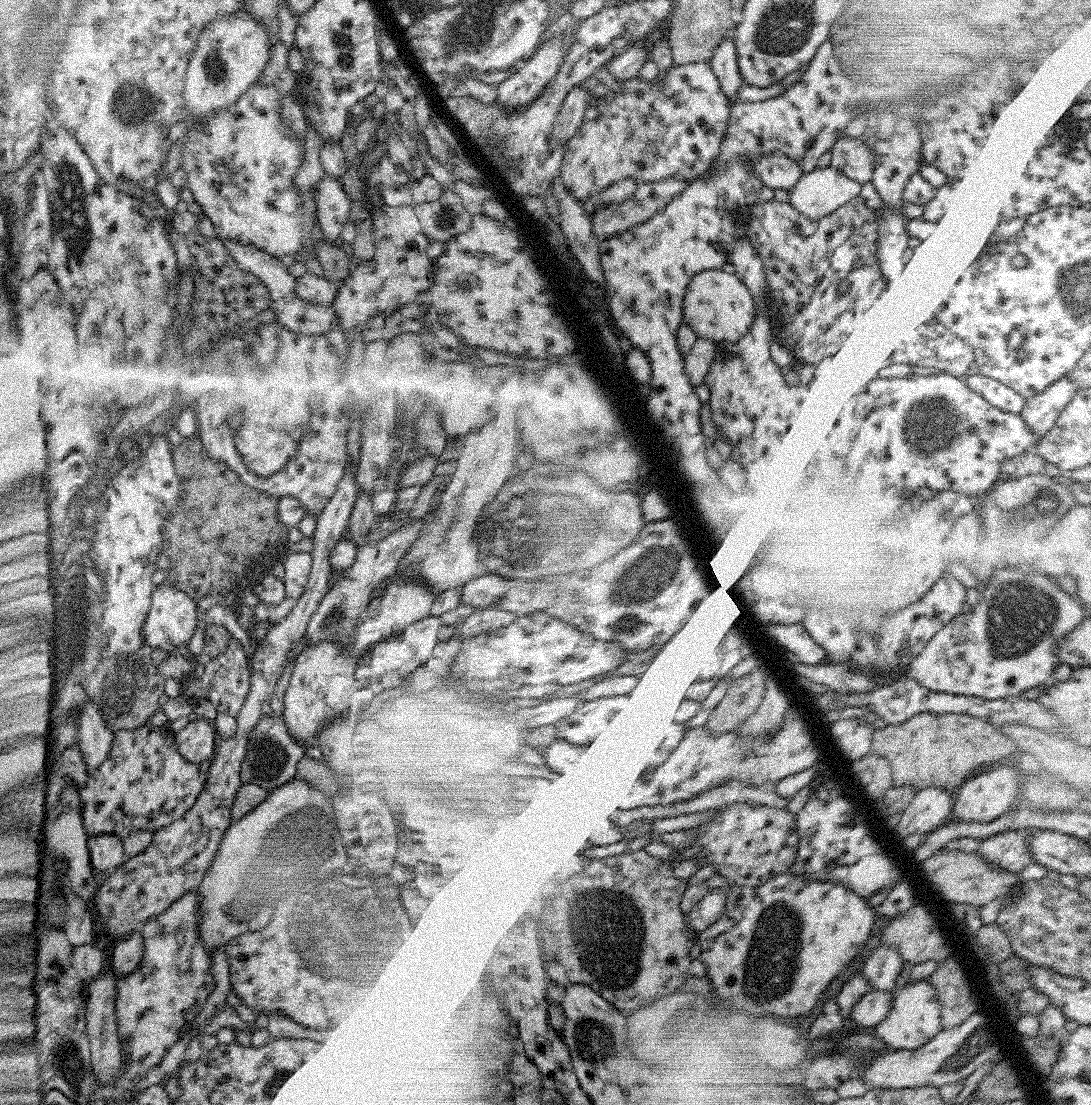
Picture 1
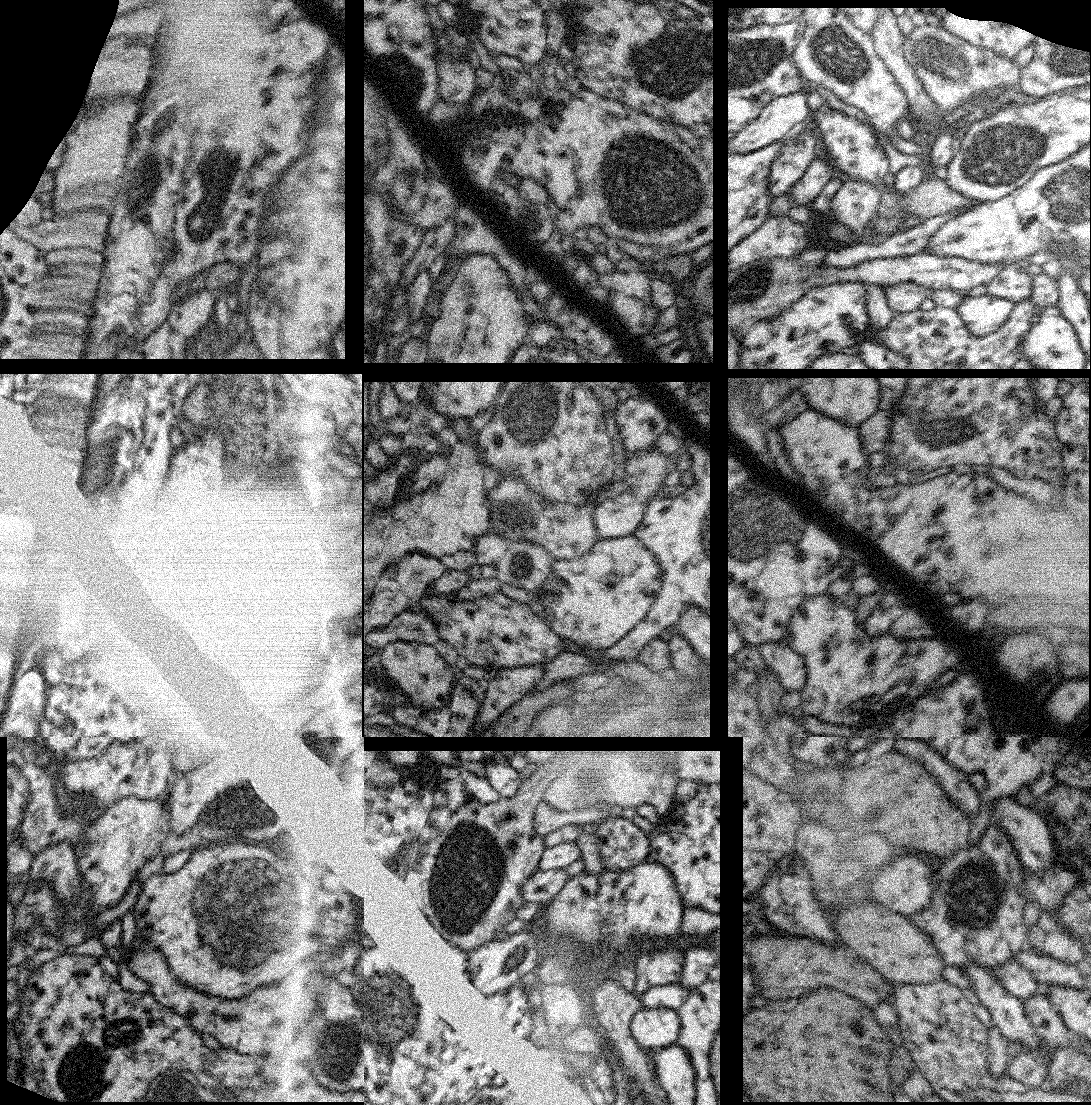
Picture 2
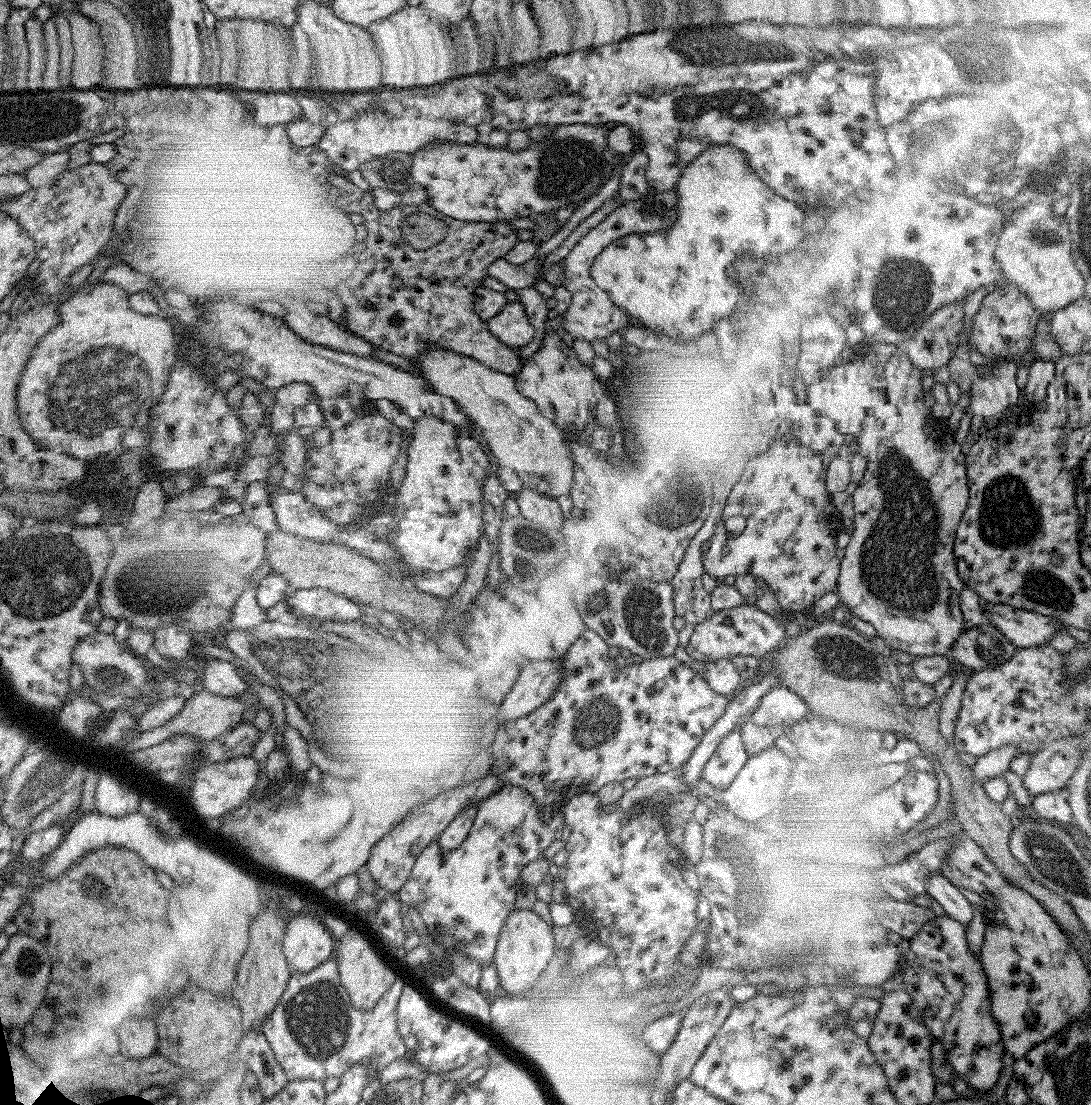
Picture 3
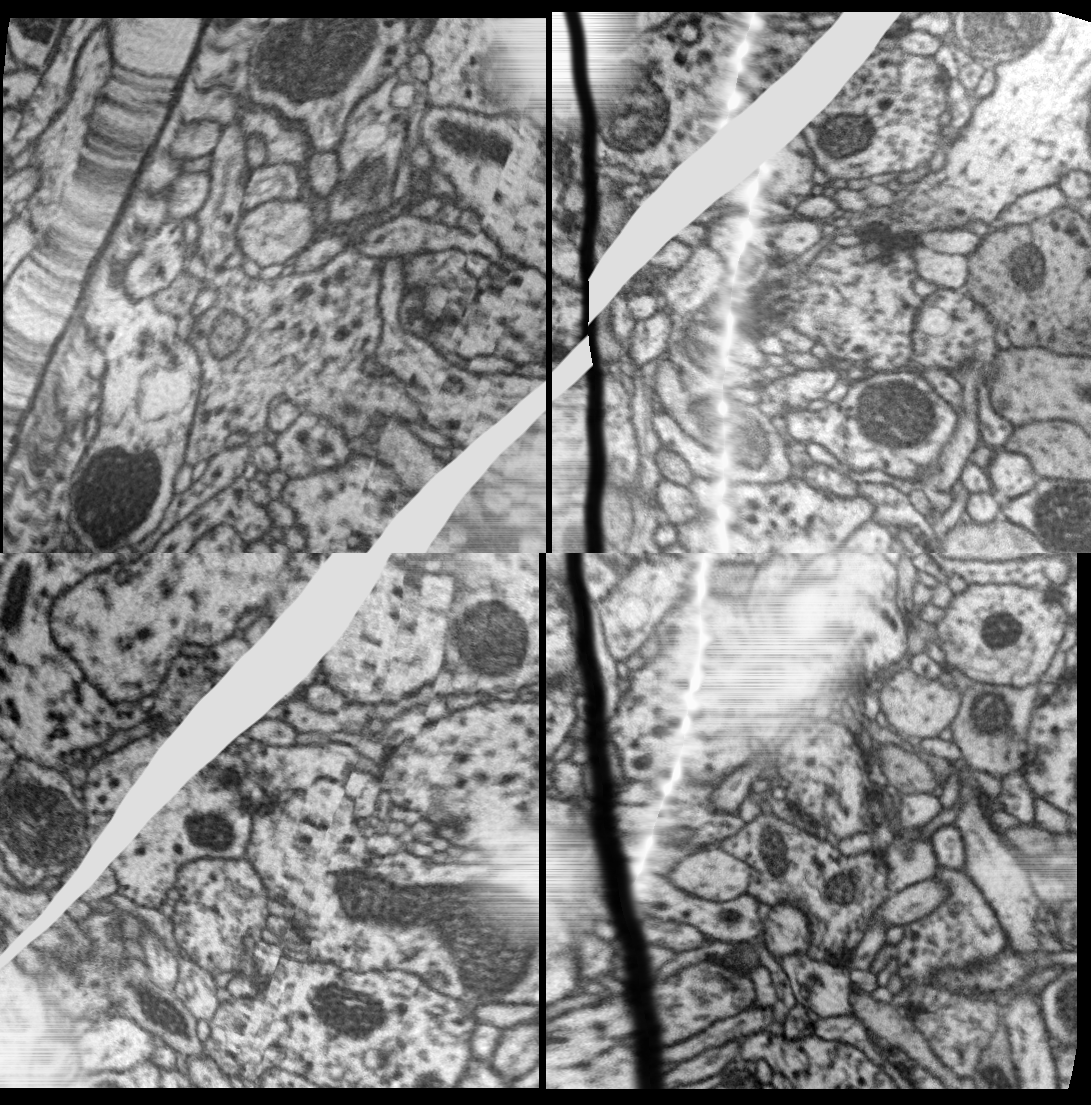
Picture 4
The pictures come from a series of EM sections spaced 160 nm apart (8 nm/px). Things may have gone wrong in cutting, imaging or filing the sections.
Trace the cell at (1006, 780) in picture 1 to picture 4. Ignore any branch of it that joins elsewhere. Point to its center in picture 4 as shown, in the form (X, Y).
(1010, 474)

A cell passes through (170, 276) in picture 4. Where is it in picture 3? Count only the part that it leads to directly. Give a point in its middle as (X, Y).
(349, 145)

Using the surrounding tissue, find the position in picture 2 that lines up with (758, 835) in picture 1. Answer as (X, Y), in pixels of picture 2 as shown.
(614, 829)

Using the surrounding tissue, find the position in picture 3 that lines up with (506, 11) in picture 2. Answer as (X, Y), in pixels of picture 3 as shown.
(999, 370)

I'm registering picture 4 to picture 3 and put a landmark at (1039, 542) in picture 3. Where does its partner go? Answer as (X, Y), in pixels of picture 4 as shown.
(371, 1061)

